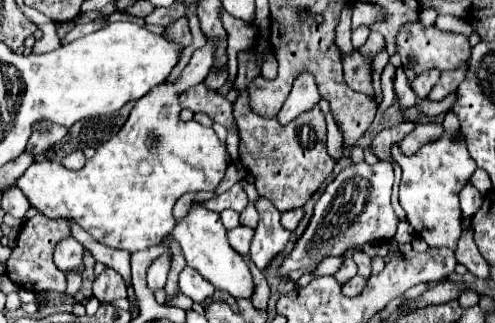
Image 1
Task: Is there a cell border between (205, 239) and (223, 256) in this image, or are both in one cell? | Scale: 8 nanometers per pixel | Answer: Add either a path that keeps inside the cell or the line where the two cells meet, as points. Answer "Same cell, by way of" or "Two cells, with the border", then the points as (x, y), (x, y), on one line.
Same cell, by way of (211, 252)

